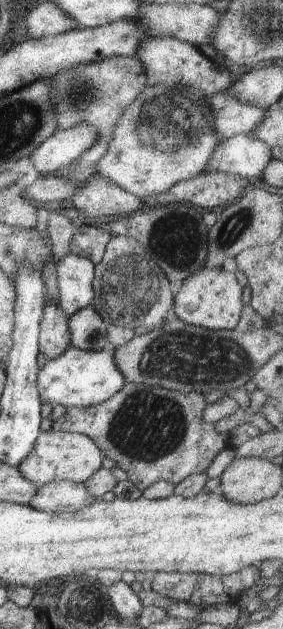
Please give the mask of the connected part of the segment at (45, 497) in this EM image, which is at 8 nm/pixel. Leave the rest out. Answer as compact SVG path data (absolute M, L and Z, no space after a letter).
M64 480L39 486L35 496L27 504L41 512L61 514L79 510L96 500L100 498L92 497L83 483Z

